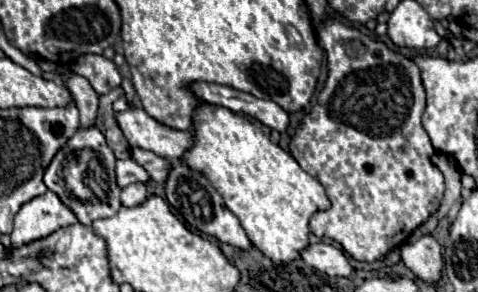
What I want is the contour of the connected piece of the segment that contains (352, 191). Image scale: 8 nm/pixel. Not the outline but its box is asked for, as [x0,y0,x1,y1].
[290,17,444,263]

